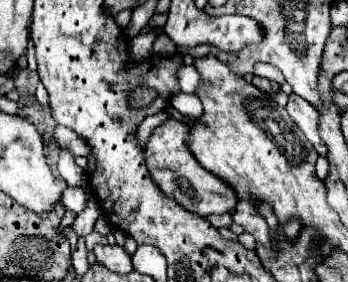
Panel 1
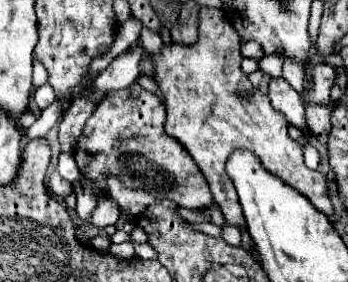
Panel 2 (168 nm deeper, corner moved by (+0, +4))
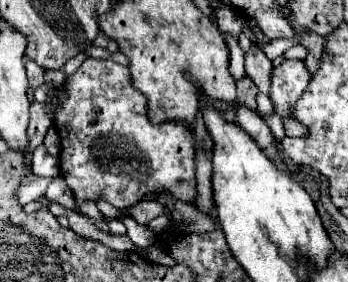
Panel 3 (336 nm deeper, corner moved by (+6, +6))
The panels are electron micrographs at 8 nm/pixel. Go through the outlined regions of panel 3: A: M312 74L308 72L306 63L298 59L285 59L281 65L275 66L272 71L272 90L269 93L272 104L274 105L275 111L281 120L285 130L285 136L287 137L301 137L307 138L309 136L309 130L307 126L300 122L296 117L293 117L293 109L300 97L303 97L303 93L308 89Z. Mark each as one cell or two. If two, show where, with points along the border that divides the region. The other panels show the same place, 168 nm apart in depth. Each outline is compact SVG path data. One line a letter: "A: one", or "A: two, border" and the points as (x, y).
A: one

